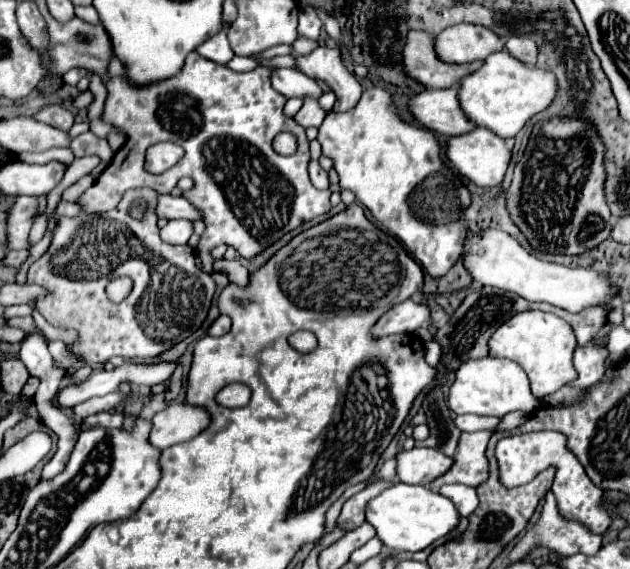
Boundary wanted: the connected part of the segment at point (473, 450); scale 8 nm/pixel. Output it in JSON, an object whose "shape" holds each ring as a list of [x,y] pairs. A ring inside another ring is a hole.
{"shape":[[[490,431],[462,433],[460,451],[454,457],[454,465],[448,473],[430,483],[432,489],[440,489],[446,483],[464,483],[478,487],[488,477],[488,459],[486,445],[490,439]]]}

